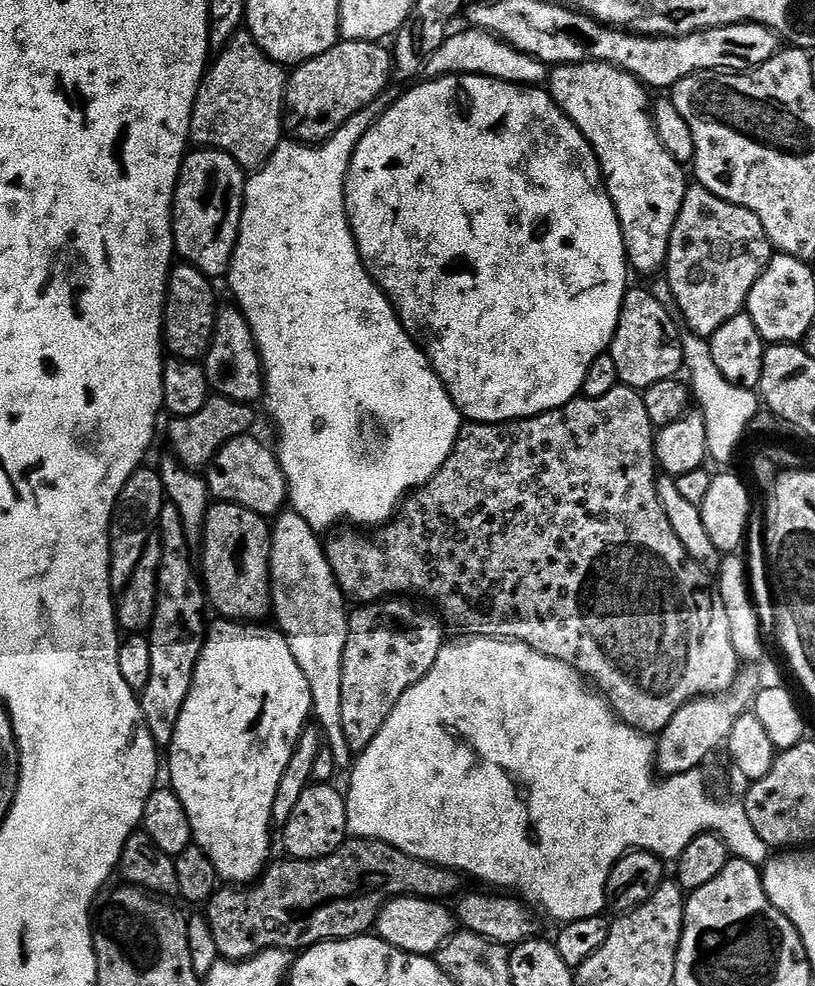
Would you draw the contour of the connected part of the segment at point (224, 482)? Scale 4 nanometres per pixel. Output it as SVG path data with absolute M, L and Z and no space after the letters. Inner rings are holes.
M252 434L239 436L218 450L206 469L208 490L217 501L240 504L260 516L272 518L285 507L288 483L284 480L284 471L280 468L275 451L254 437Z

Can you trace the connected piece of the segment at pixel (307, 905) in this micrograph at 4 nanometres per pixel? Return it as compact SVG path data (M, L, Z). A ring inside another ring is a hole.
M348 838L340 848L334 850L332 854L326 857L319 857L317 860L296 860L283 858L275 864L269 863L264 871L260 873L258 879L251 886L220 886L213 893L211 900L206 904L206 915L208 918L210 930L213 931L214 940L217 943L219 955L225 960L248 960L258 953L264 952L267 948L282 948L285 950L303 950L312 947L313 944L321 944L324 940L349 940L354 935L352 928L352 919L359 914L360 908L356 904L376 904L380 906L389 898L398 896L421 896L423 900L447 901L447 896L455 897L461 891L460 880L461 873L444 868L441 864L432 864L422 856L411 856L394 846L390 846L381 840L362 840L359 838Z

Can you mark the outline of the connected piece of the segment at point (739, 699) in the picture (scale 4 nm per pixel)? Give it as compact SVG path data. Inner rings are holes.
M744 666L739 669L736 680L724 692L699 695L682 703L667 718L668 725L661 730L656 740L656 770L661 777L681 776L695 772L700 763L728 739L734 722L740 715L749 711L760 687L760 672L755 667Z

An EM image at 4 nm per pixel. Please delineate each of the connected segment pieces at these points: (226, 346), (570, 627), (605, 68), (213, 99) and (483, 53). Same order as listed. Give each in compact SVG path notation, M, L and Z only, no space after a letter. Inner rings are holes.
M221 307L216 313L216 326L212 329L212 342L208 345L208 351L202 360L202 367L208 376L208 383L219 395L229 396L231 400L256 402L261 399L264 390L264 373L260 362L260 351L256 349L256 340L252 337L252 331L248 320L239 307Z
M618 386L610 390L610 394L602 394L602 398L584 396L571 400L569 404L526 420L510 420L506 424L468 422L461 427L450 458L446 458L438 474L415 489L401 503L395 519L373 531L376 533L372 540L368 536L359 536L356 530L336 530L327 537L329 540L324 544L324 552L334 570L334 578L349 601L380 602L397 594L424 595L428 600L436 600L439 615L449 625L452 623L456 628L465 628L468 631L465 633L516 640L544 656L553 656L576 668L581 676L599 689L619 716L624 712L624 696L640 696L640 668L656 668L656 664L660 664L660 668L668 668L668 648L688 648L688 644L684 644L684 628L676 628L676 632L672 632L672 624L704 620L704 616L708 616L708 596L704 596L704 580L700 580L700 570L704 565L697 564L679 541L678 534L670 525L670 518L666 518L662 510L656 489L658 461L653 447L654 427L646 412L643 395L627 386Z
M589 62L587 64L562 64L551 69L552 85L550 91L556 99L556 105L572 120L574 126L588 140L588 145L600 163L600 171L604 173L604 182L608 189L608 197L612 200L632 200L632 192L642 198L658 198L658 196L644 196L648 190L668 190L668 186L686 184L685 169L662 146L652 124L649 89L635 80L629 72L623 72L612 64Z
M241 30L228 45L220 52L220 57L211 61L210 67L205 71L204 81L194 102L192 111L192 136L197 145L205 148L219 148L221 152L230 154L241 166L256 156L260 144L252 140L252 131L259 124L276 124L285 115L284 93L286 91L286 72L276 61L271 60L252 38L251 32Z
M469 27L468 32L460 32L449 35L436 53L425 62L423 75L435 78L445 74L479 74L481 76L493 76L495 80L506 80L518 84L535 85L542 71L541 65L519 52L516 48L492 36L489 32L482 32L479 28Z

